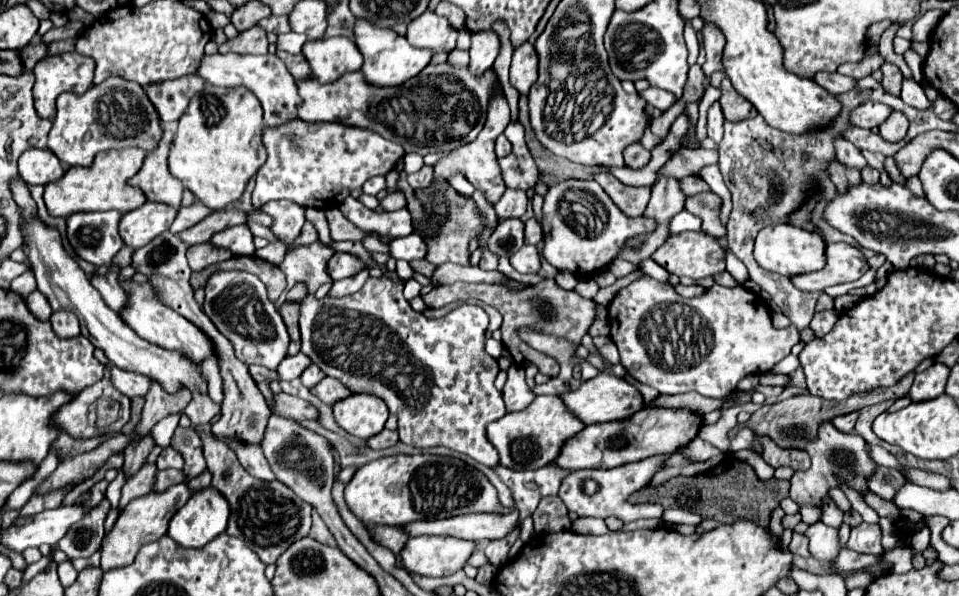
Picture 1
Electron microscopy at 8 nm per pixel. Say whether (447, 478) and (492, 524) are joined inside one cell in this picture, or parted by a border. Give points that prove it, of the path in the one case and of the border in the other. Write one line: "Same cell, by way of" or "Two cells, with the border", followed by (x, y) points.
Two cells, with the border (400, 527), (413, 521), (449, 518), (469, 513), (509, 514), (511, 509)

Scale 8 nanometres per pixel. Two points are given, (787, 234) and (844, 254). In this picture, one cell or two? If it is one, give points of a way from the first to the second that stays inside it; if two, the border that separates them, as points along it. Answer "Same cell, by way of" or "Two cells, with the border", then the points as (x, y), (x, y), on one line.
Two cells, with the border (790, 278), (795, 275), (800, 275), (803, 273), (812, 273), (813, 271), (823, 269), (823, 267), (825, 266), (826, 244)

